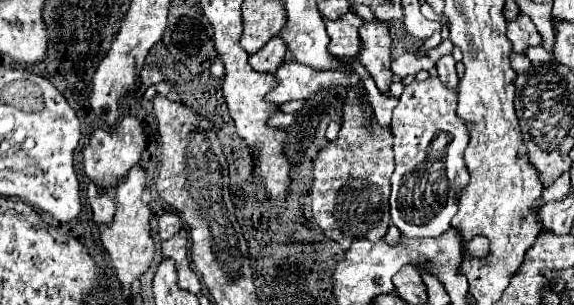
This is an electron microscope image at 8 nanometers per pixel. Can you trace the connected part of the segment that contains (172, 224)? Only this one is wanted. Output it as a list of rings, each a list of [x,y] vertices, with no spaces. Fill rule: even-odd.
[[[165,212],[159,220],[159,236],[161,240],[169,240],[171,236],[175,236],[179,230],[181,230],[183,222],[181,218],[177,216],[177,212]]]

